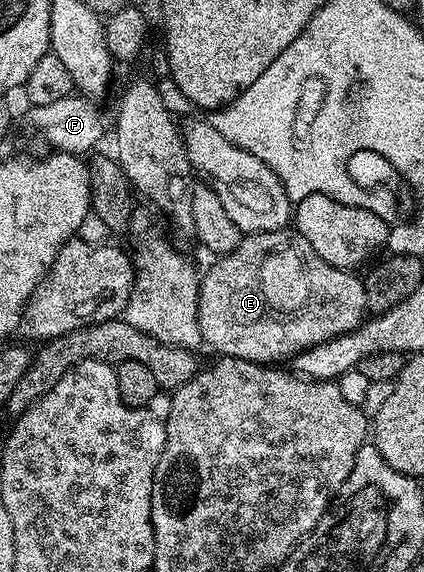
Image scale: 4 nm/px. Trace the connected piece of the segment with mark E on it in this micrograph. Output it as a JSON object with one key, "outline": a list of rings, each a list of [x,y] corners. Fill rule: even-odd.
{"outline":[[[286,228],[284,230],[276,230],[275,232],[246,234],[242,237],[241,243],[231,253],[220,255],[214,262],[217,263],[206,274],[204,271],[203,277],[199,282],[197,315],[199,316],[199,328],[201,329],[202,339],[206,343],[210,342],[218,350],[216,352],[218,355],[227,358],[242,358],[248,362],[260,362],[262,364],[276,363],[276,358],[289,360],[303,350],[310,350],[312,346],[323,344],[327,340],[339,337],[341,334],[351,334],[353,329],[361,325],[366,317],[367,303],[365,300],[364,281],[360,277],[356,278],[358,276],[356,273],[340,270],[323,261],[319,256],[319,252],[315,252],[315,248],[311,248],[311,244],[307,244],[307,240],[303,240],[303,236],[298,234],[296,229]]]}

